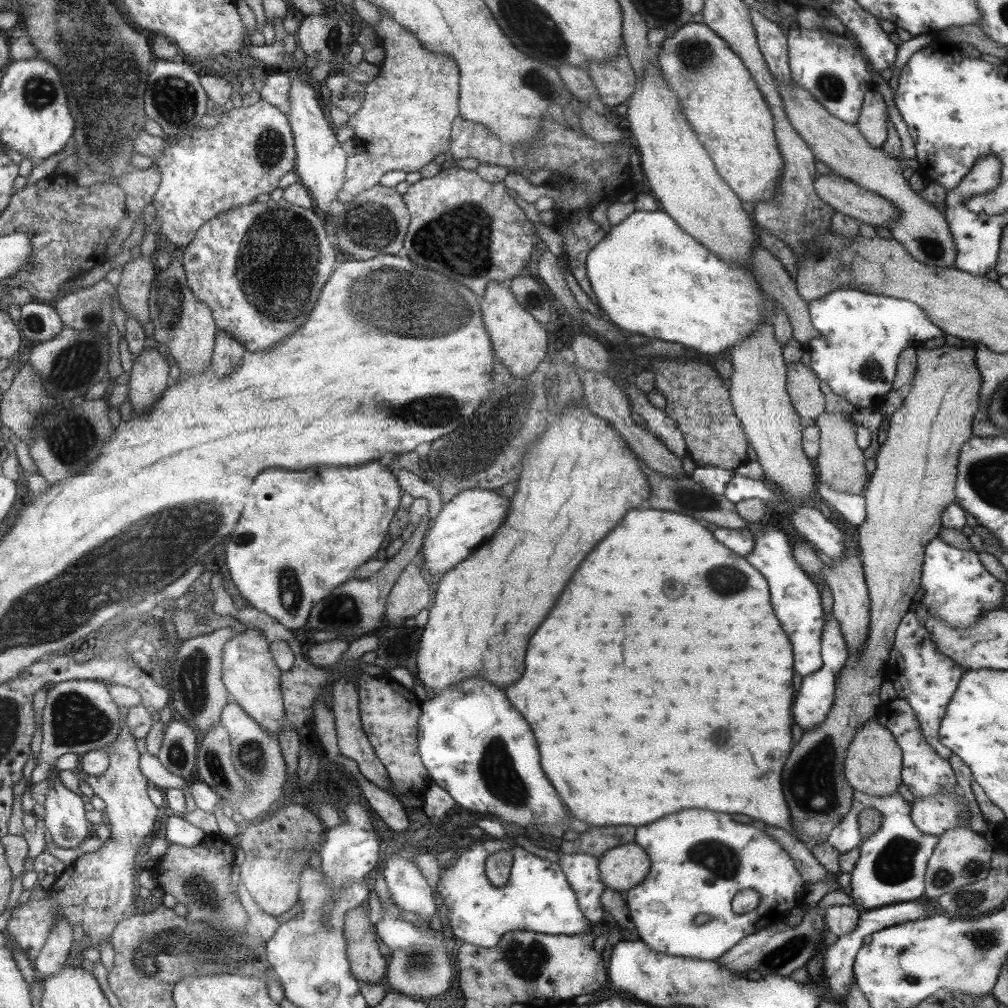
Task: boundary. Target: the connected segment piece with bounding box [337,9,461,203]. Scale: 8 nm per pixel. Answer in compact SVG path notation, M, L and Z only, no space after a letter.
M379 10L380 19L374 24L379 46L386 52L379 65L378 76L365 85L364 104L347 124L354 130L354 140L358 152L350 156L349 170L346 172L345 186L338 193L338 202L348 202L356 195L372 189L379 184L382 176L391 170L402 172L420 172L422 166L432 162L438 154L448 152L450 148L450 130L452 122L460 116L460 67L455 58L448 53L434 53L422 45L421 39L398 24L386 11Z

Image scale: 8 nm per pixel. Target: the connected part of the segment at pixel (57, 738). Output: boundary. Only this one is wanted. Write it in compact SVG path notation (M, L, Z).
M69 680L58 683L49 691L49 702L44 712L43 743L39 764L32 781L34 785L49 779L50 771L58 760L74 752L78 756L92 750L107 749L122 733L122 708L116 704L108 684L95 680Z

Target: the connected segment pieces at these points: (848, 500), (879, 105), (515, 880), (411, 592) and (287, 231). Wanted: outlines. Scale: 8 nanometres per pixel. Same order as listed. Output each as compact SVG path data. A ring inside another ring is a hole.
M820 478L818 479L818 494L822 494L827 507L838 510L854 528L865 524L866 516L869 516L869 512L863 494L853 495L852 493L836 491Z
M877 90L866 93L864 108L856 126L861 128L862 134L874 147L882 147L887 138L887 116L888 107L882 95Z
M486 840L478 842L465 849L461 854L456 855L451 864L440 870L440 880L437 887L442 896L443 918L446 928L452 936L457 937L462 942L472 944L481 948L490 949L496 947L501 942L504 934L511 930L533 930L539 934L548 935L568 935L577 936L578 934L589 934L594 936L593 924L585 917L577 899L577 893L570 886L567 876L556 862L548 862L542 858L529 853L528 849L518 846L510 846L504 840ZM498 851L510 851L514 857L512 876L504 886L494 886L488 881L485 874L485 861L488 855Z
M408 564L388 595L386 621L403 622L407 618L415 617L420 610L424 610L430 599L426 582L422 567Z
M282 198L240 205L210 219L186 246L183 258L189 286L198 301L213 310L218 331L240 340L240 344L254 352L276 346L308 320L322 286L334 272L332 264L336 264L336 248L332 248L326 236L322 218L318 218L312 209L304 209Z

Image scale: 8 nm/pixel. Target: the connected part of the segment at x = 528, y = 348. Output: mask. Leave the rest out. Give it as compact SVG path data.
M490 282L486 294L482 296L481 306L488 334L494 336L494 350L498 350L498 360L510 368L514 379L525 378L536 372L536 366L544 360L548 352L546 330L533 318L533 314L518 302L508 283Z

